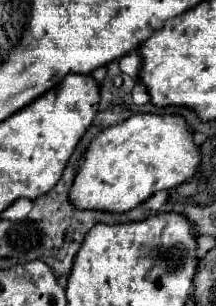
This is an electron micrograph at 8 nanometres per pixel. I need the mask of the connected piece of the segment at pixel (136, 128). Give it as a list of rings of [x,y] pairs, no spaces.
[[[134,114],[116,126],[104,128],[88,144],[84,164],[76,172],[68,198],[78,210],[122,214],[148,200],[154,192],[188,182],[196,174],[198,164],[200,150],[182,116]]]

